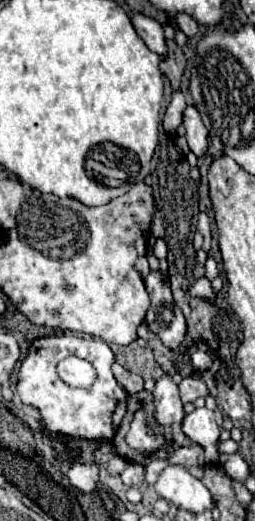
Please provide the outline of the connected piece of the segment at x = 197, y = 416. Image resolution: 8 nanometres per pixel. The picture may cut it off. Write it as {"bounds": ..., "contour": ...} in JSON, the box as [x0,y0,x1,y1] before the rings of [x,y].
{"bounds":[182,407,220,465],"contour":[[[206,407],[194,409],[192,413],[188,413],[184,417],[182,431],[186,433],[188,439],[192,439],[194,443],[204,447],[208,465],[218,463],[218,447],[216,447],[216,443],[218,443],[218,437],[220,437],[220,427],[216,425],[214,411],[206,409]]]}

